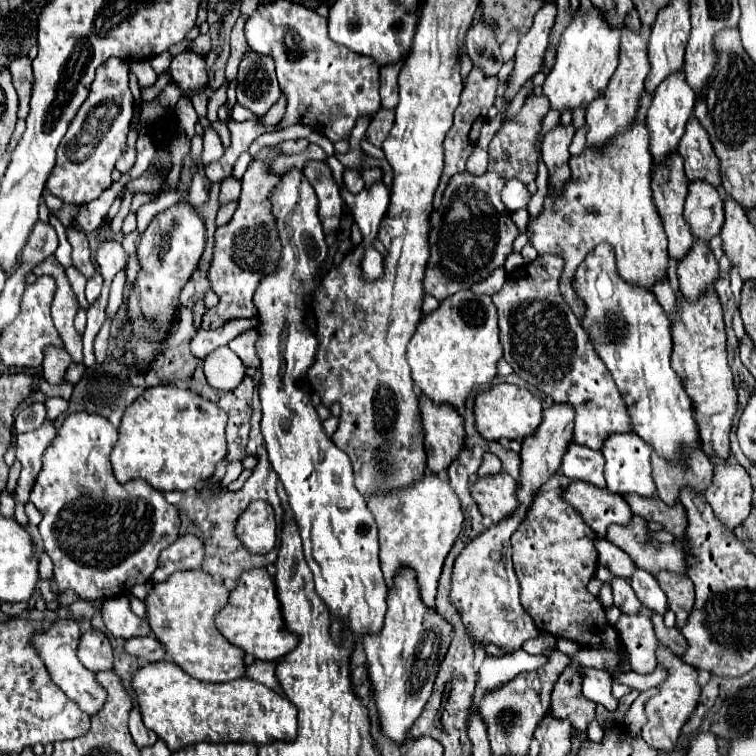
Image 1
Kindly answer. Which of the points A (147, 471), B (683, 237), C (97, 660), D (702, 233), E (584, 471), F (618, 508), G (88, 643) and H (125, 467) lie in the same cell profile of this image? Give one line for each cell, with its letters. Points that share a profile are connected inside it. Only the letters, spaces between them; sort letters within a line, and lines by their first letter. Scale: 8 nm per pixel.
A H
B
C G
D
E
F

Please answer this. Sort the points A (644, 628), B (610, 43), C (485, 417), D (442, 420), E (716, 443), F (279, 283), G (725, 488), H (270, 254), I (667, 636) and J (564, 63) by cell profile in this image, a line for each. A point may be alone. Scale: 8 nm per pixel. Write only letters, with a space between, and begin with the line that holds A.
A
B J
C
D
E
F
G
H
I

